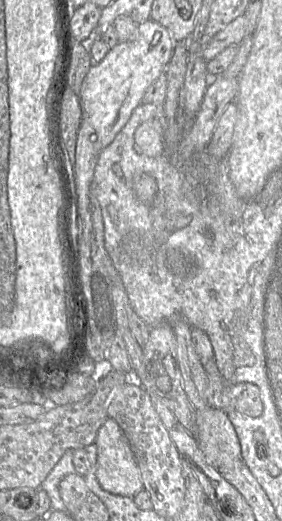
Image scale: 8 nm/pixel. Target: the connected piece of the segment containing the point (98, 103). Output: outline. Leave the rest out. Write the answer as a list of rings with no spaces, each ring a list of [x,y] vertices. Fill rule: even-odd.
[[[151,19],[138,25],[138,37],[133,41],[119,42],[111,48],[99,63],[93,63],[87,73],[79,94],[82,115],[94,129],[97,140],[94,146],[98,150],[107,147],[128,122],[134,109],[141,104],[147,88],[162,74],[173,55],[175,41],[168,29]]]

